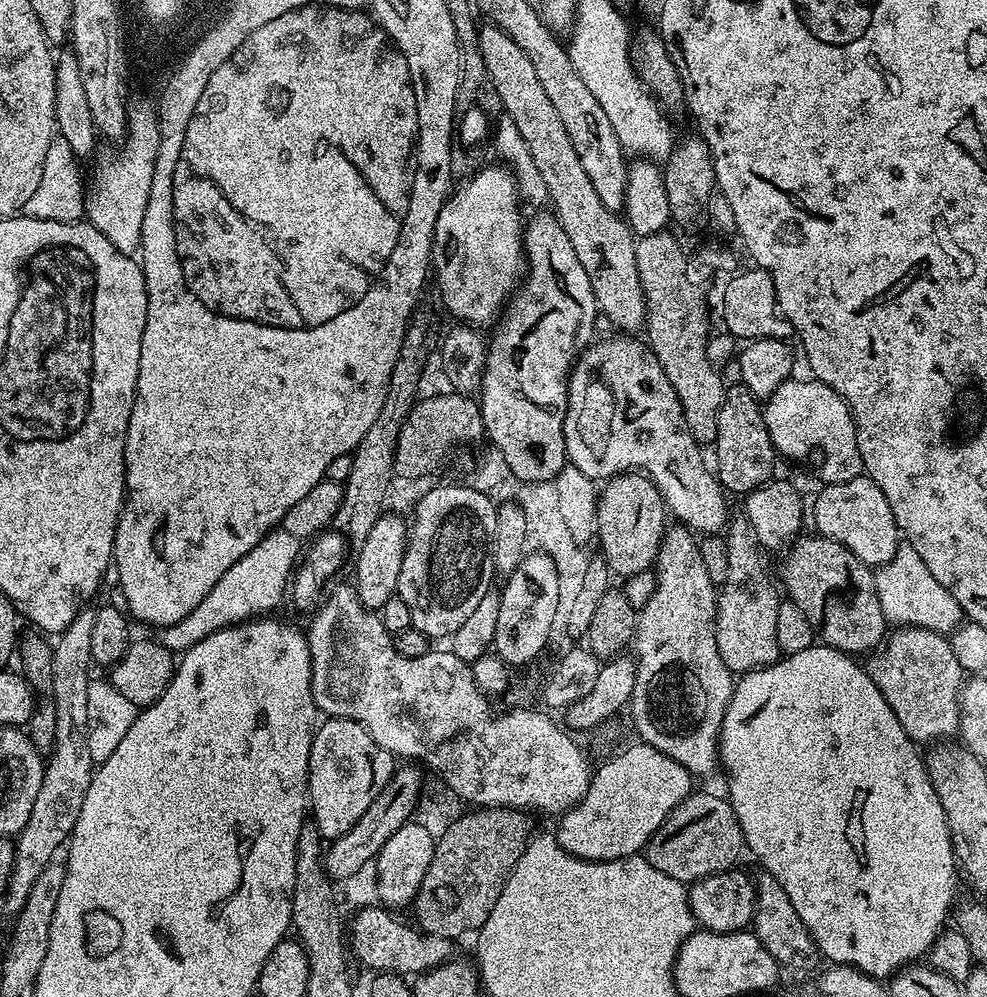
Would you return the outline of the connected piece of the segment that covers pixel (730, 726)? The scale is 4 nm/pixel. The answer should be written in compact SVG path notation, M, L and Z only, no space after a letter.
M817 643L815 646L806 650L798 650L798 654L793 656L781 655L779 660L775 660L770 666L765 668L756 668L753 672L745 672L735 681L732 689L732 697L726 706L726 714L722 718L722 726L720 727L720 754L718 757L719 763L722 765L722 772L728 775L728 792L726 791L726 799L731 804L734 814L738 818L738 826L744 835L744 842L747 851L753 852L760 859L760 868L772 875L778 882L778 886L782 886L782 890L786 890L786 895L790 897L790 903L794 905L794 910L798 910L798 918L802 918L802 922L807 926L808 932L812 935L812 942L816 945L819 955L830 960L833 965L844 965L846 967L856 968L860 972L864 972L868 976L875 978L891 978L896 975L902 968L909 967L913 962L919 961L921 958L927 957L929 950L932 948L932 943L940 937L940 933L945 931L947 922L950 920L950 913L953 911L954 903L952 899L956 896L956 872L958 876L958 861L956 852L952 849L952 831L948 828L946 822L946 814L942 810L942 802L938 802L938 794L934 794L934 786L928 777L928 766L925 757L920 756L918 744L909 738L902 728L902 723L898 722L898 718L894 716L894 711L890 710L890 705L882 696L882 691L878 690L874 682L868 676L867 671L863 667L860 668L855 664L853 657L846 652L840 652L836 648L829 648L827 644Z

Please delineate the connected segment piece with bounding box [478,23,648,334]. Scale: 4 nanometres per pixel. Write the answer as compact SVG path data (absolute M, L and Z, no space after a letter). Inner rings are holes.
M485 23L479 31L478 46L482 50L482 58L486 58L490 82L494 82L494 90L498 90L498 98L504 107L503 115L514 120L518 133L529 147L530 157L545 183L547 199L553 204L554 215L562 230L566 230L566 238L570 238L574 254L578 254L578 262L582 262L590 278L590 290L594 290L599 315L603 319L605 316L616 327L613 329L621 333L639 333L639 328L641 331L645 327L648 311L642 278L638 278L636 233L623 215L602 206L578 153L574 151L574 142L570 142L570 134L566 134L566 126L562 126L562 118L558 118L538 73L518 42L490 23Z

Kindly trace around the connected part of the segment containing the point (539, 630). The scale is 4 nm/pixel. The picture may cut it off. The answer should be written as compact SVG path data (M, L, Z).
M527 553L519 566L505 579L504 590L500 592L498 606L497 634L494 643L495 655L505 665L528 664L548 644L548 635L556 624L556 610L561 607L559 594L561 580L558 576L556 563L547 553Z

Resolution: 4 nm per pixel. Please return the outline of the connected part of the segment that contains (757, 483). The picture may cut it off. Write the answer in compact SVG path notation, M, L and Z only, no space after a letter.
M733 383L731 387L725 391L724 401L720 407L718 414L718 434L714 441L714 449L716 448L716 464L714 460L714 468L718 473L718 479L729 493L741 492L747 494L753 492L754 489L762 487L773 479L774 472L772 467L778 461L778 453L772 445L770 434L766 430L766 422L764 421L764 410L761 401L742 383Z

